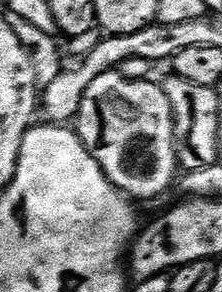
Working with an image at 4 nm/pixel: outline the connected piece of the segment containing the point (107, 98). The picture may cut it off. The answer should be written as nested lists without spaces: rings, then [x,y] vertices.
[[[118,69],[97,76],[97,80],[93,80],[89,88],[85,88],[79,116],[74,119],[73,126],[87,151],[97,160],[101,172],[105,172],[108,180],[128,198],[155,198],[158,194],[165,193],[170,186],[172,189],[176,185],[181,167],[175,147],[173,112],[158,81],[125,80],[125,76],[121,76]]]

